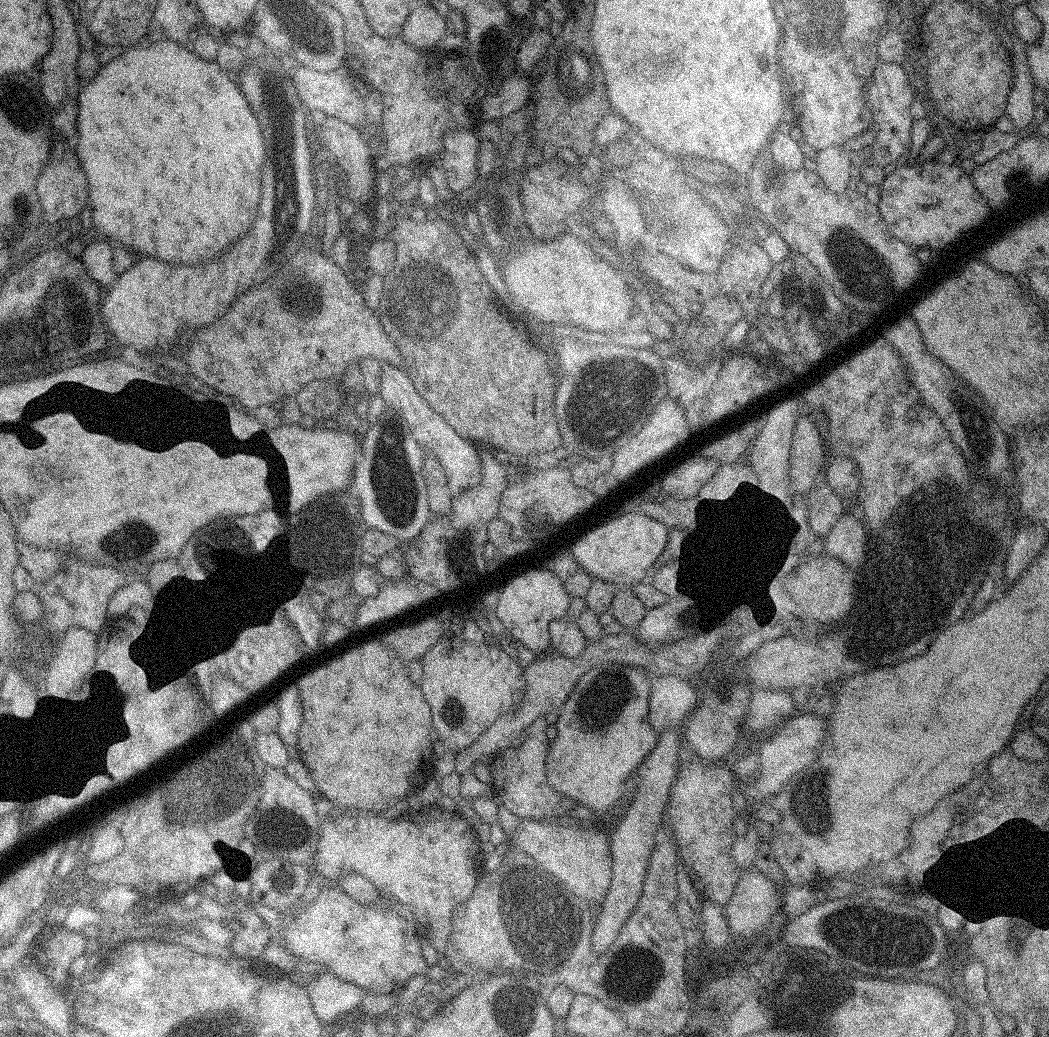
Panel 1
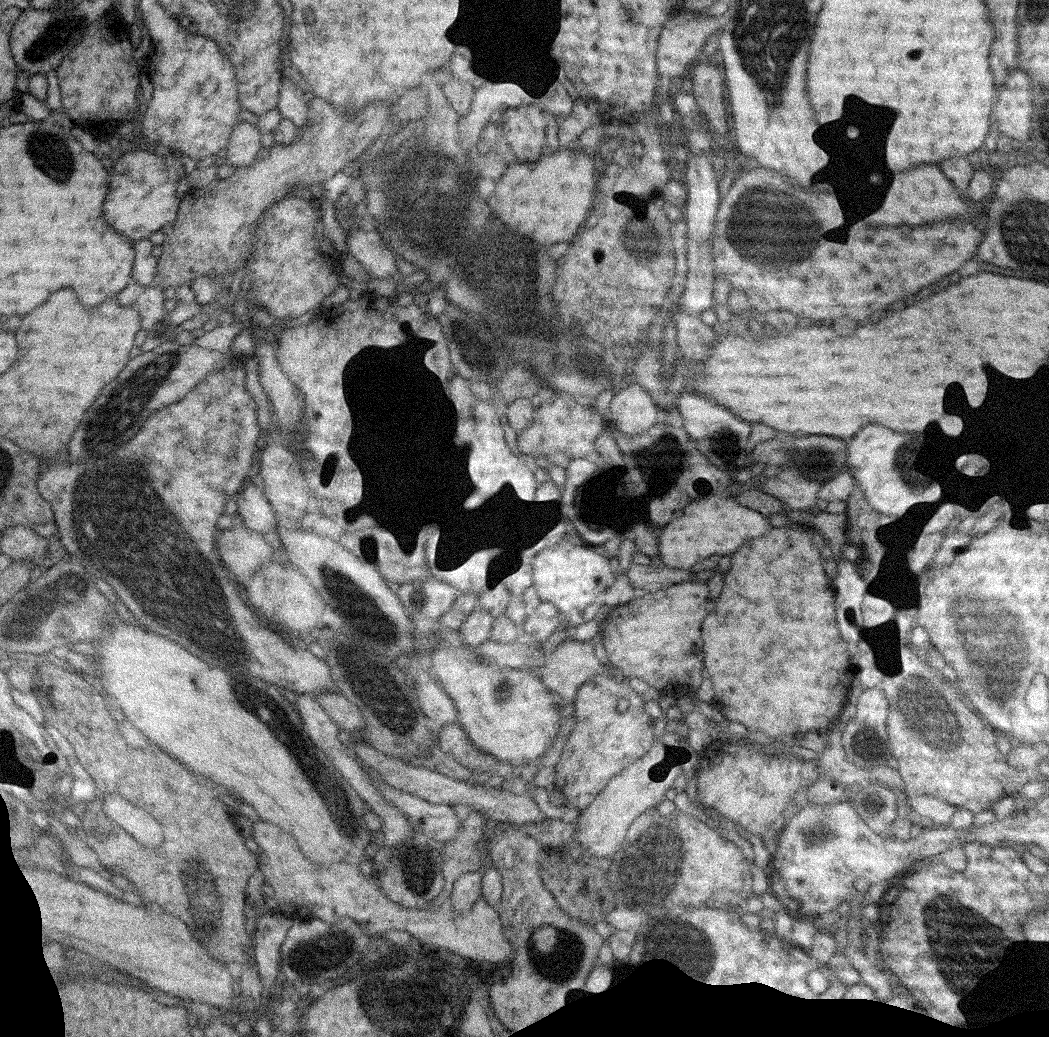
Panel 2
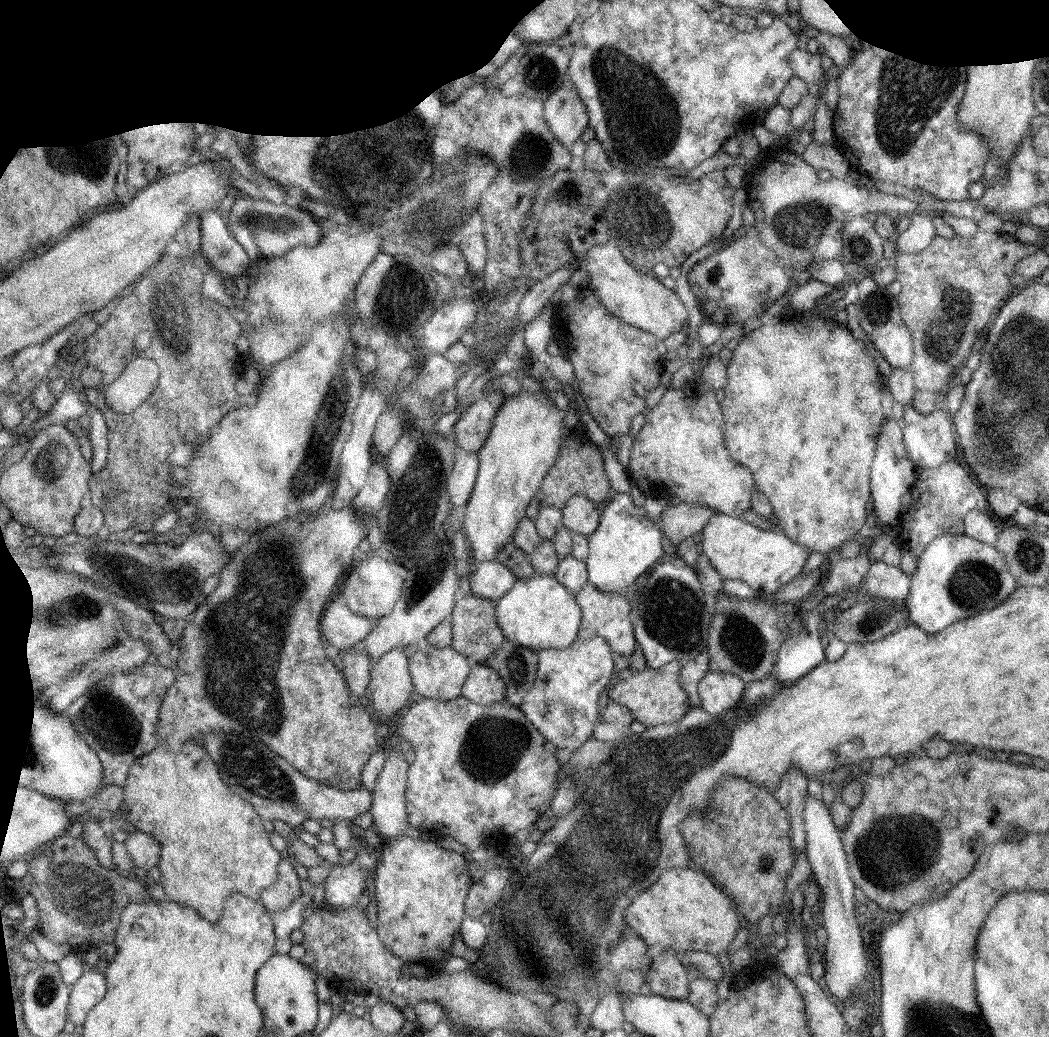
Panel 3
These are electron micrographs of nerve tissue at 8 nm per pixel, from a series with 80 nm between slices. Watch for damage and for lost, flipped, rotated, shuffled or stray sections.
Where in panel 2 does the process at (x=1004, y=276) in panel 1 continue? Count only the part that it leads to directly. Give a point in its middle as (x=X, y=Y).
(x=67, y=354)

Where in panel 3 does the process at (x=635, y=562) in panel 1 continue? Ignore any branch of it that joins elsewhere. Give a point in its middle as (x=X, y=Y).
(x=536, y=612)

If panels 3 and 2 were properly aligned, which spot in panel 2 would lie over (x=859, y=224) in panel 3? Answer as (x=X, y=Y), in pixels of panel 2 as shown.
(x=880, y=824)

